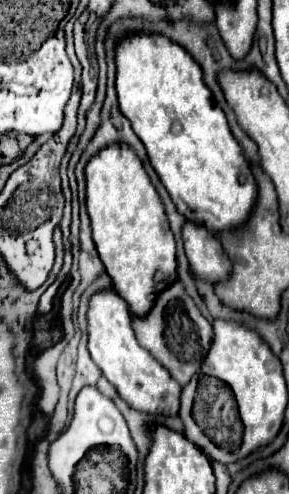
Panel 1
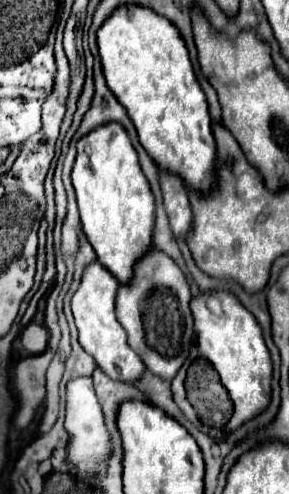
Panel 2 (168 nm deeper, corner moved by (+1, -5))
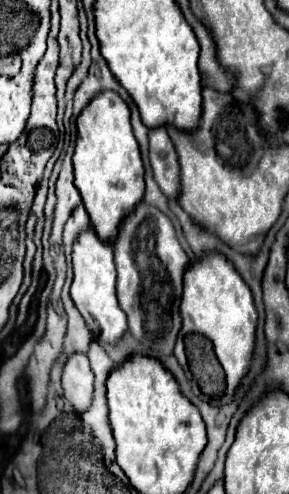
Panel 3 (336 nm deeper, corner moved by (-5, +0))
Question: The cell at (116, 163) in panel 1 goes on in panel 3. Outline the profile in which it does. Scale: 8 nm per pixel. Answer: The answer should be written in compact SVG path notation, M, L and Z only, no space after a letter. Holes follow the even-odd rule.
M112 90L98 92L76 120L78 138L72 156L76 188L82 194L90 224L102 240L114 240L116 228L126 212L144 198L144 166L130 126L126 102Z

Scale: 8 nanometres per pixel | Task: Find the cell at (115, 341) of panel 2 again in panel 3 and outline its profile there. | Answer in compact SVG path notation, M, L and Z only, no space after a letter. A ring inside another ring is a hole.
M86 228L78 234L74 246L72 246L72 268L74 268L74 280L70 288L70 296L84 316L86 324L90 326L94 336L102 336L106 342L116 342L126 330L126 316L120 310L118 298L116 298L116 268L112 260L112 244L104 242L96 236L94 228Z

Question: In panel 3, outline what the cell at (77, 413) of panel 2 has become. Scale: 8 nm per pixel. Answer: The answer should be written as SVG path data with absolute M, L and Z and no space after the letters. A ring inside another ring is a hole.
M72 354L62 368L62 388L66 400L74 410L88 410L94 390L94 374L90 370L86 354Z

